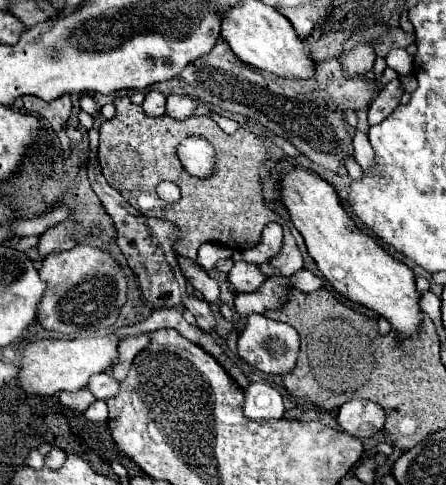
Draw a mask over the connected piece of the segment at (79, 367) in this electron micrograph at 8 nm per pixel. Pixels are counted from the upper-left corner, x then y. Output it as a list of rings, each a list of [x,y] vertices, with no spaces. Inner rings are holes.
[[[115,334],[109,336],[83,336],[73,340],[35,340],[27,344],[21,372],[19,372],[19,386],[31,394],[45,394],[51,396],[55,392],[79,392],[89,384],[89,378],[101,372],[107,372],[117,364],[117,346],[119,338]]]

